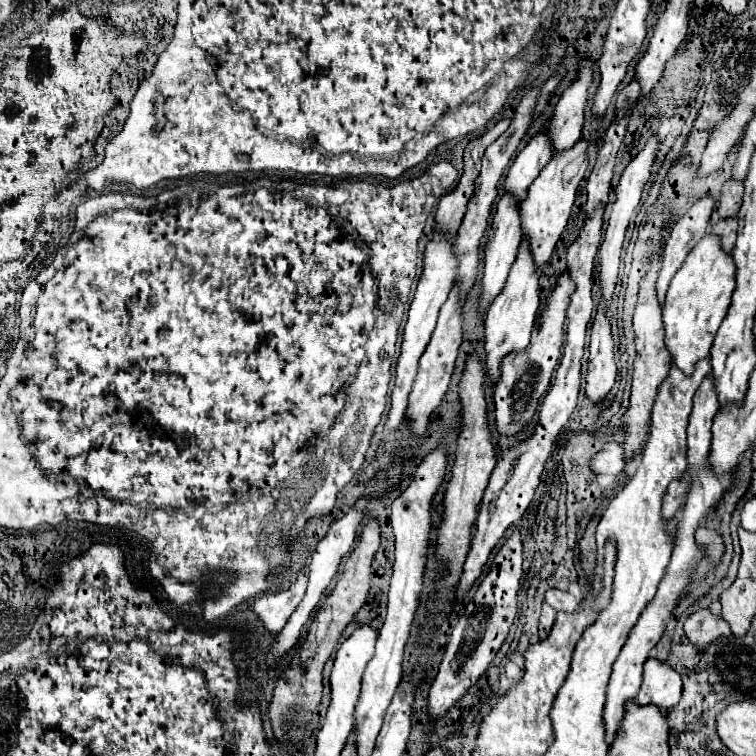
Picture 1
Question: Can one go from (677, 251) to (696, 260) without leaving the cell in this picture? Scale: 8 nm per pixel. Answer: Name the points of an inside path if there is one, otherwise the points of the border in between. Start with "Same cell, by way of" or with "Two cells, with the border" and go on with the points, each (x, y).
Two cells, with the border (662, 308), (664, 307), (666, 294), (673, 277), (683, 266), (687, 255), (693, 250), (693, 247), (710, 230)

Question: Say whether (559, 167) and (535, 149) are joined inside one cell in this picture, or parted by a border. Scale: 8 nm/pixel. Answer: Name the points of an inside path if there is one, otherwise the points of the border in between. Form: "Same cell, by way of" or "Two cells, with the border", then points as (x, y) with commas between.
Two cells, with the border (518, 203), (527, 196), (529, 187), (537, 179), (539, 173), (551, 162), (554, 154)

